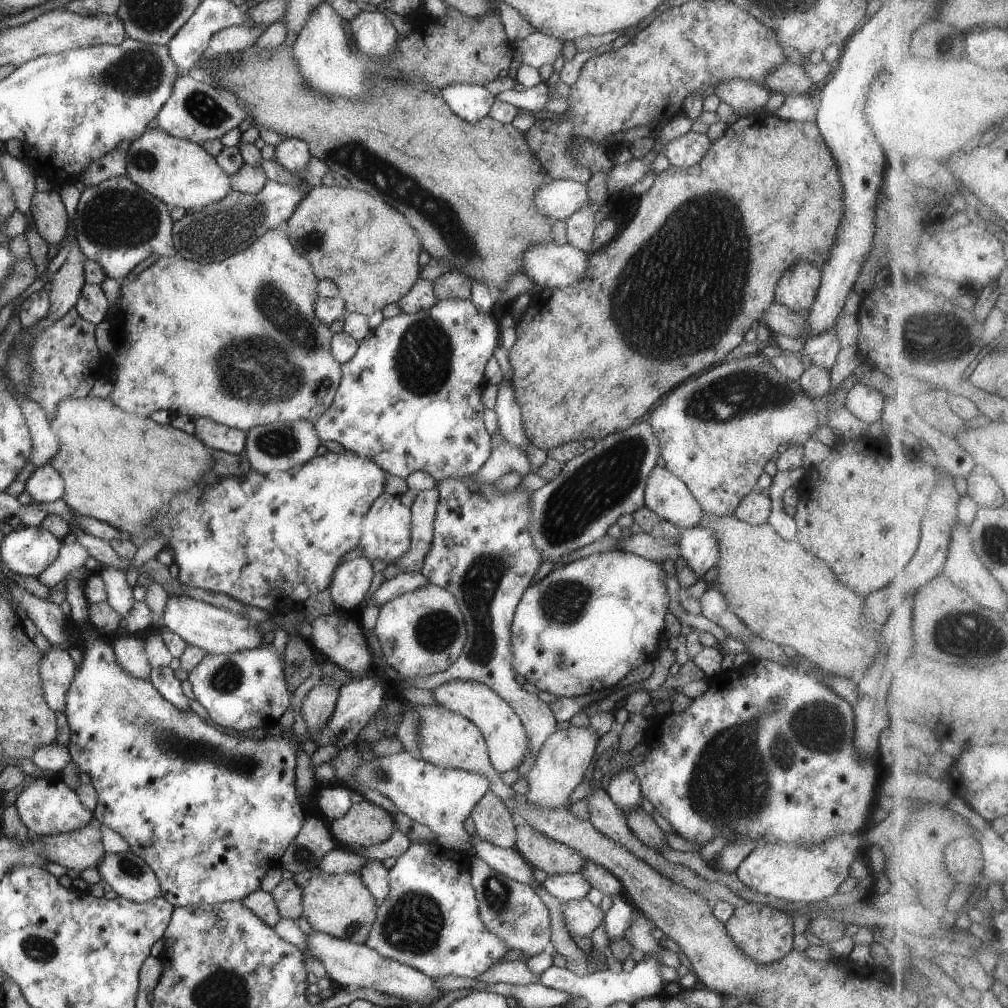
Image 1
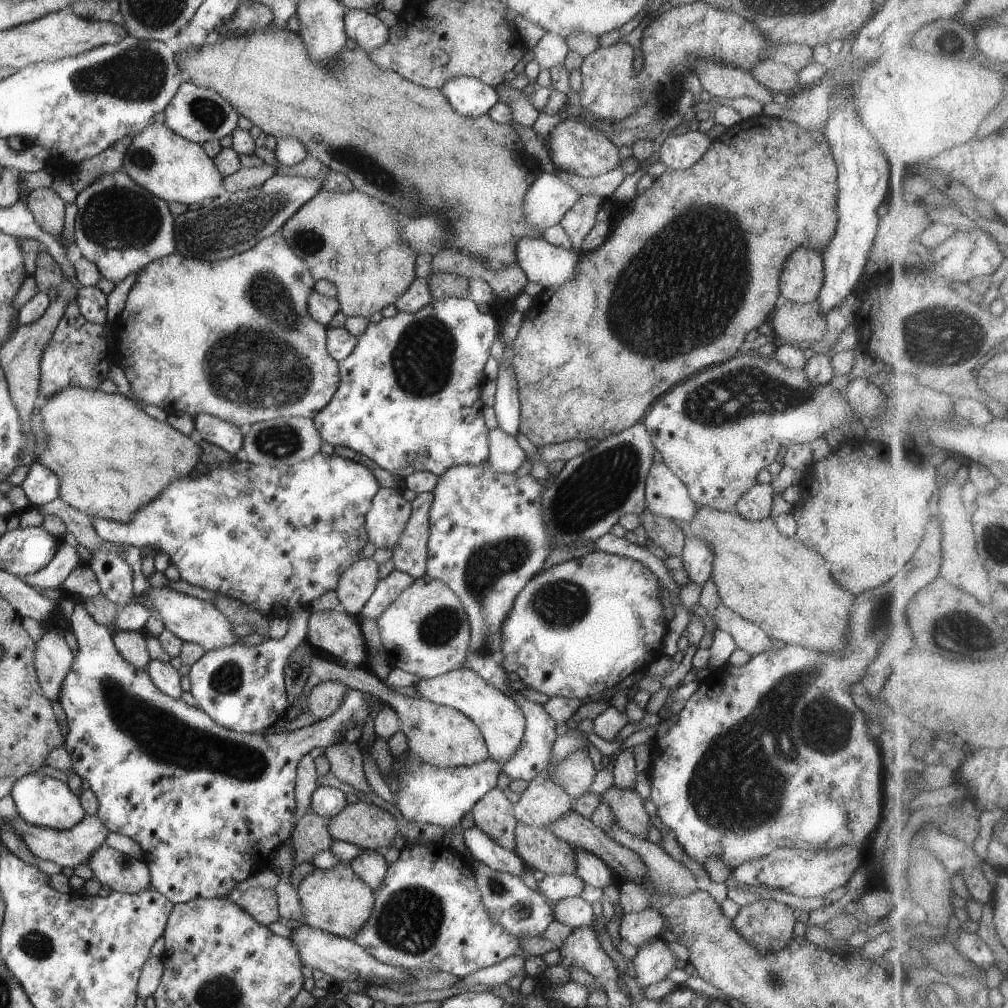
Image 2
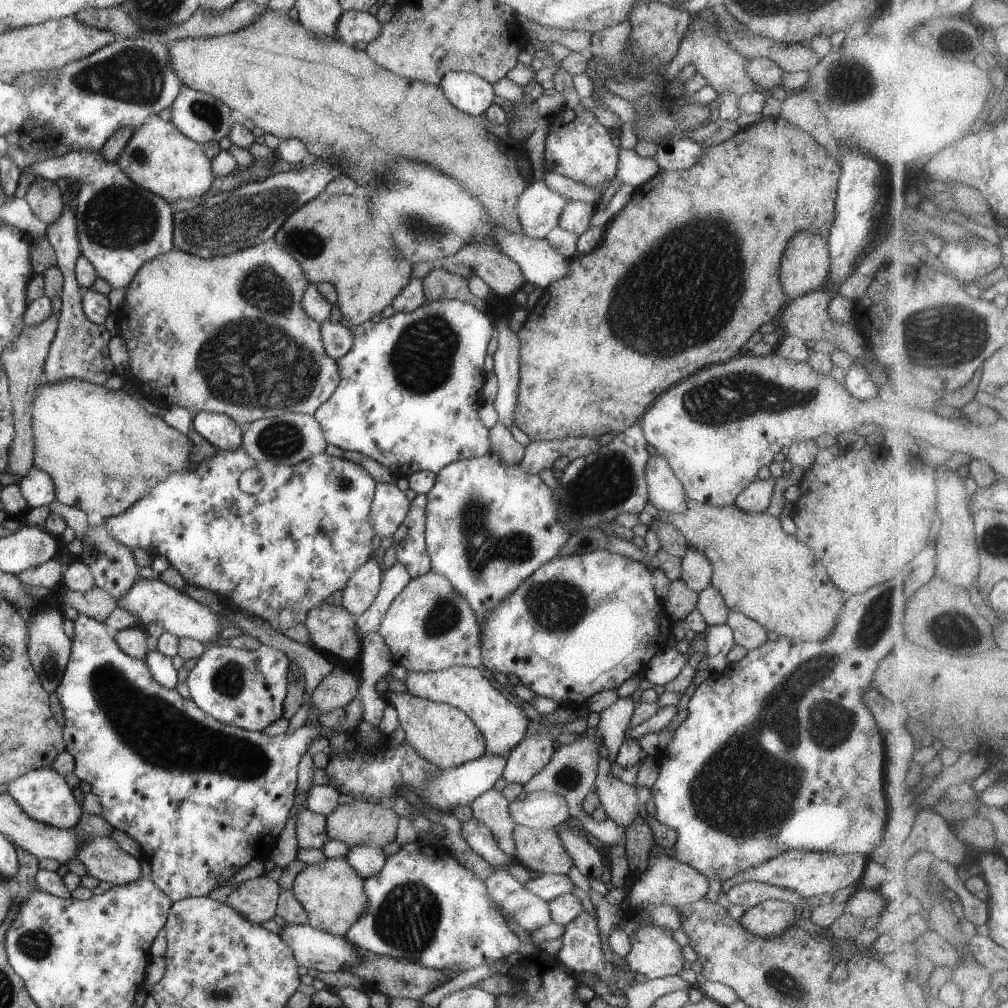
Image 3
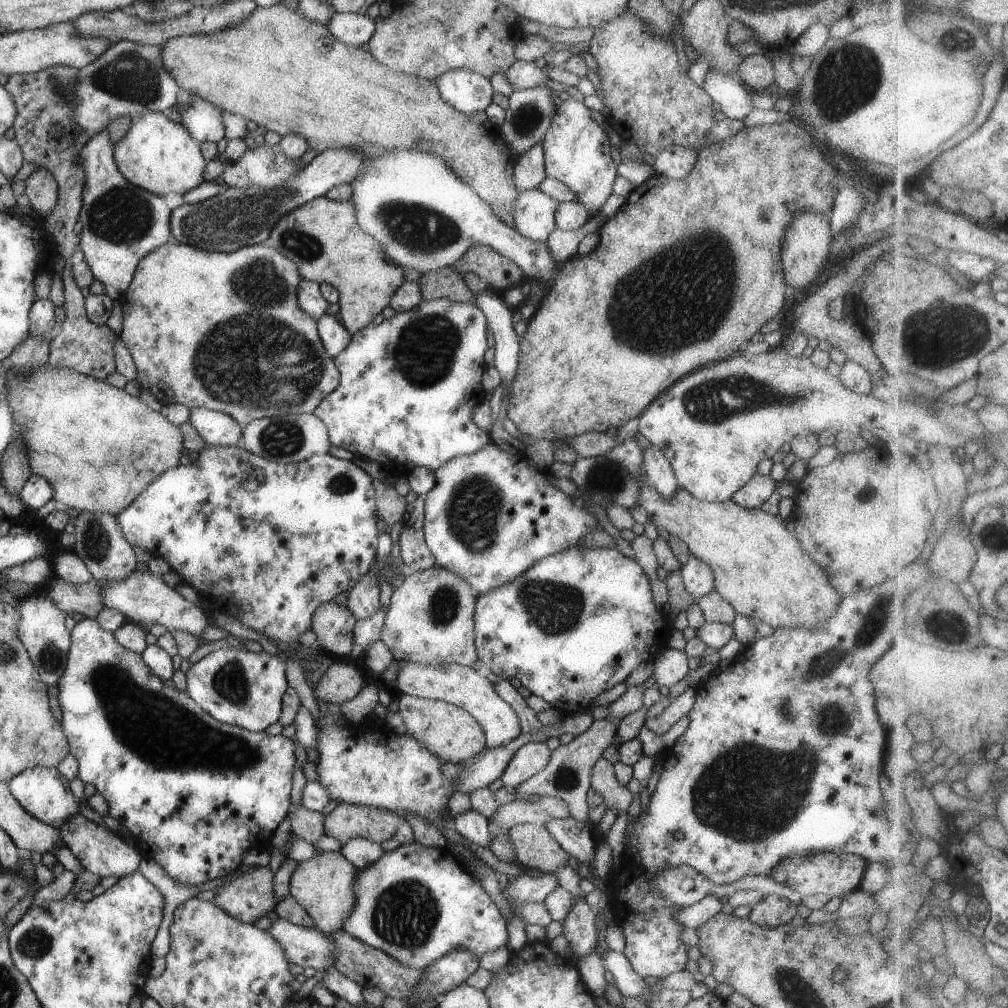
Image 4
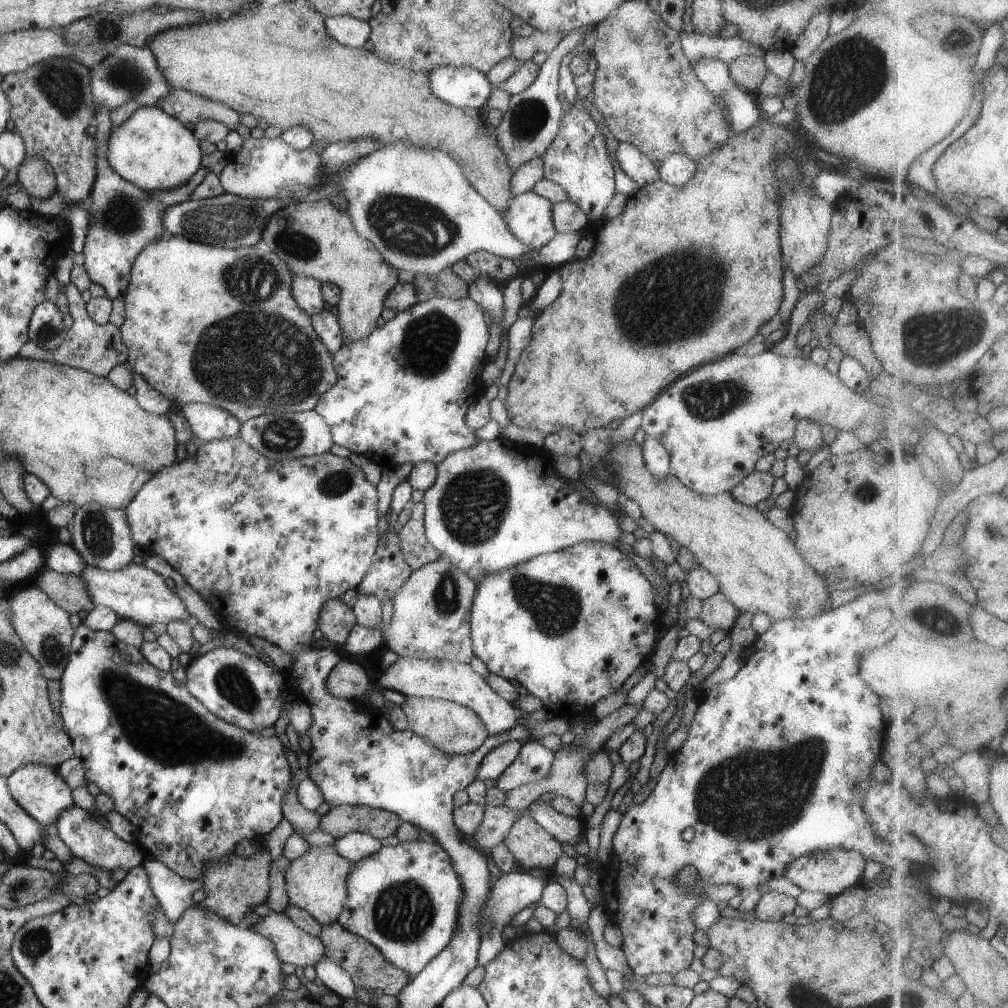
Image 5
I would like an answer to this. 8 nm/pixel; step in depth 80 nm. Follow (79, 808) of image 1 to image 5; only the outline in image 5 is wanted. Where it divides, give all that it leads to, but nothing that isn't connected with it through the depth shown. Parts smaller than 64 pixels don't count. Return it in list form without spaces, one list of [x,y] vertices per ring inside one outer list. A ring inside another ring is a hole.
[[[27,764],[7,776],[7,785],[12,798],[43,827],[54,824],[61,812],[74,805],[72,793],[64,777],[57,769],[39,764]]]

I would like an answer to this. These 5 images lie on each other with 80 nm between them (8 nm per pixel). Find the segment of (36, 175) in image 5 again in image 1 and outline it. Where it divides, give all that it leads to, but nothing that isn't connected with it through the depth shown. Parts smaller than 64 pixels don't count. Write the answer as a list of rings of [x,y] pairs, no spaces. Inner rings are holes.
[[[51,188],[36,192],[31,204],[33,224],[50,247],[56,247],[67,234],[68,216],[60,195]]]

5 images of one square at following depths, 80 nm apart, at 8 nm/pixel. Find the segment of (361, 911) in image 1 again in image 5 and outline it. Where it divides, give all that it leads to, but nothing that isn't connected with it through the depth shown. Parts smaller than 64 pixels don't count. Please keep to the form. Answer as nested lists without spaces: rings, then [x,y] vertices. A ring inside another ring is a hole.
[[[310,845],[310,848],[294,860],[285,873],[285,887],[288,893],[289,904],[299,906],[308,912],[322,927],[337,922],[338,916],[344,912],[348,892],[346,877],[351,871],[353,863],[336,852],[335,846],[319,847]]]

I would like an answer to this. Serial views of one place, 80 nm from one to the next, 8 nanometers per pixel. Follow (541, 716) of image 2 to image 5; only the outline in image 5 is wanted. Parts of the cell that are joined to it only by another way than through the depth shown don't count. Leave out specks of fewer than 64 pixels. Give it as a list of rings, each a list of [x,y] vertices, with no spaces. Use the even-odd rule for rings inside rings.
[[[532,738],[522,745],[516,760],[495,778],[495,786],[507,793],[526,783],[541,781],[551,773],[554,759],[555,752]]]

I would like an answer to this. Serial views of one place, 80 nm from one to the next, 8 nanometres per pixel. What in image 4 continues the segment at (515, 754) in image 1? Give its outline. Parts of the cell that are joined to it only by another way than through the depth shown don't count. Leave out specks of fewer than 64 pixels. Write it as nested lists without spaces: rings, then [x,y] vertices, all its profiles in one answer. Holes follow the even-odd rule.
[[[403,663],[396,676],[396,686],[391,687],[395,694],[408,694],[422,699],[440,700],[458,706],[470,713],[470,716],[482,726],[486,737],[486,748],[502,748],[504,744],[510,744],[522,733],[520,718],[516,710],[507,704],[496,694],[493,684],[484,674],[472,667],[450,664],[446,666],[422,666],[422,664]]]

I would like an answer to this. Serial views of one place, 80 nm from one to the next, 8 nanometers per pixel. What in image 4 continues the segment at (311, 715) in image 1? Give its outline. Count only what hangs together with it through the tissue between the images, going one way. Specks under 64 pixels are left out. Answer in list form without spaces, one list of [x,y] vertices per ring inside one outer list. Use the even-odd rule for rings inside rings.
[[[336,662],[323,673],[314,688],[314,696],[326,704],[349,702],[368,684],[367,675],[353,664]]]

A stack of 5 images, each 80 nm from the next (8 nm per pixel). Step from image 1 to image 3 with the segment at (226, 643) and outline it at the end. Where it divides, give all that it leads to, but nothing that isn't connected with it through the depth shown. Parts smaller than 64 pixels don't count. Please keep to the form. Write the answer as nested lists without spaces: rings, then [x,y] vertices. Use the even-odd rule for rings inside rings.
[[[139,578],[132,590],[128,590],[124,596],[116,600],[119,608],[128,612],[134,612],[142,628],[150,622],[160,624],[167,632],[180,638],[190,638],[207,646],[223,643],[219,633],[222,633],[223,625],[218,613],[212,612],[209,608],[193,600],[183,590],[176,590],[168,586],[161,579],[147,580]]]

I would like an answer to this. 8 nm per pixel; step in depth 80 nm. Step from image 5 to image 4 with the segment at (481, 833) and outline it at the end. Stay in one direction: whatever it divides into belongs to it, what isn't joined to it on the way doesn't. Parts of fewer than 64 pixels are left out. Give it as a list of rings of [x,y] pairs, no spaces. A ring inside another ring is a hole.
[[[540,796],[535,802],[513,801],[504,804],[496,810],[494,818],[490,820],[488,828],[492,832],[492,839],[500,832],[507,832],[515,825],[534,824],[546,826],[550,820],[562,820],[570,817],[568,806],[564,800],[550,796]]]

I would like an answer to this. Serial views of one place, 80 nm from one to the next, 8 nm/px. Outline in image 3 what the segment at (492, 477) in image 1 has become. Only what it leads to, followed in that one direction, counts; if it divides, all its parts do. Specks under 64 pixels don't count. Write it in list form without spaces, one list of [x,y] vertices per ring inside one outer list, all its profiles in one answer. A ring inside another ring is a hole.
[[[499,421],[489,430],[489,440],[491,453],[498,454],[498,460],[502,464],[520,465],[525,454],[525,447],[512,436],[502,422]]]

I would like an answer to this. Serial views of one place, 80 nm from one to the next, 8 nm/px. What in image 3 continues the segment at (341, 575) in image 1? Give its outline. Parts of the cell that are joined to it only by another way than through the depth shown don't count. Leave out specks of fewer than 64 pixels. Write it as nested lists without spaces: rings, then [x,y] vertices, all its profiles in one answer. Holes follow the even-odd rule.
[[[374,558],[356,568],[342,588],[341,607],[355,617],[365,614],[380,591],[381,574],[380,565]]]

